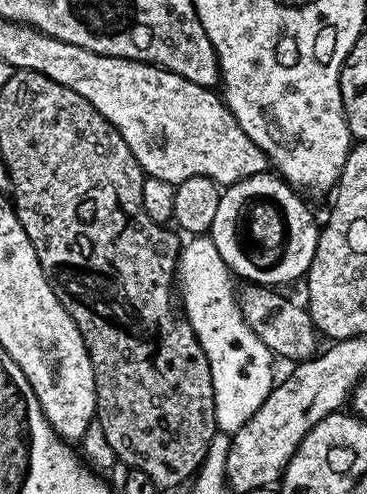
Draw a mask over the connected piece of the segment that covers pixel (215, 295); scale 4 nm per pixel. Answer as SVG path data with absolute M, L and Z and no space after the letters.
M199 234L199 235L196 235L194 238L191 238L188 240L191 240L191 241L189 241L188 244L186 241L186 243L184 243L182 245L180 257L177 261L177 274L178 274L180 283L181 283L181 288L182 288L182 284L183 284L183 306L187 310L187 320L189 323L191 323L191 324L188 324L189 331L191 331L192 334L194 334L194 336L196 336L197 339L199 339L199 341L201 342L201 350L205 350L205 358L209 358L209 370L213 374L213 402L215 403L215 426L216 426L216 429L218 429L218 431L223 434L233 434L237 430L241 430L241 426L245 426L245 422L249 422L249 418L253 418L253 414L257 414L257 410L261 410L261 402L265 402L265 398L269 398L269 394L271 393L271 389L274 388L277 383L277 375L275 376L275 364L274 364L274 362L276 363L276 361L273 359L273 354L269 350L269 346L265 346L265 342L261 342L261 338L257 338L257 334L253 334L253 330L249 326L249 322L245 322L245 318L243 317L243 315L241 314L241 310L239 309L239 297L237 295L237 287L235 288L234 282L236 283L236 281L233 279L233 273L232 273L231 269L228 268L227 263L225 261L223 261L223 259L221 258L221 254L217 254L217 246L211 241L210 235Z

